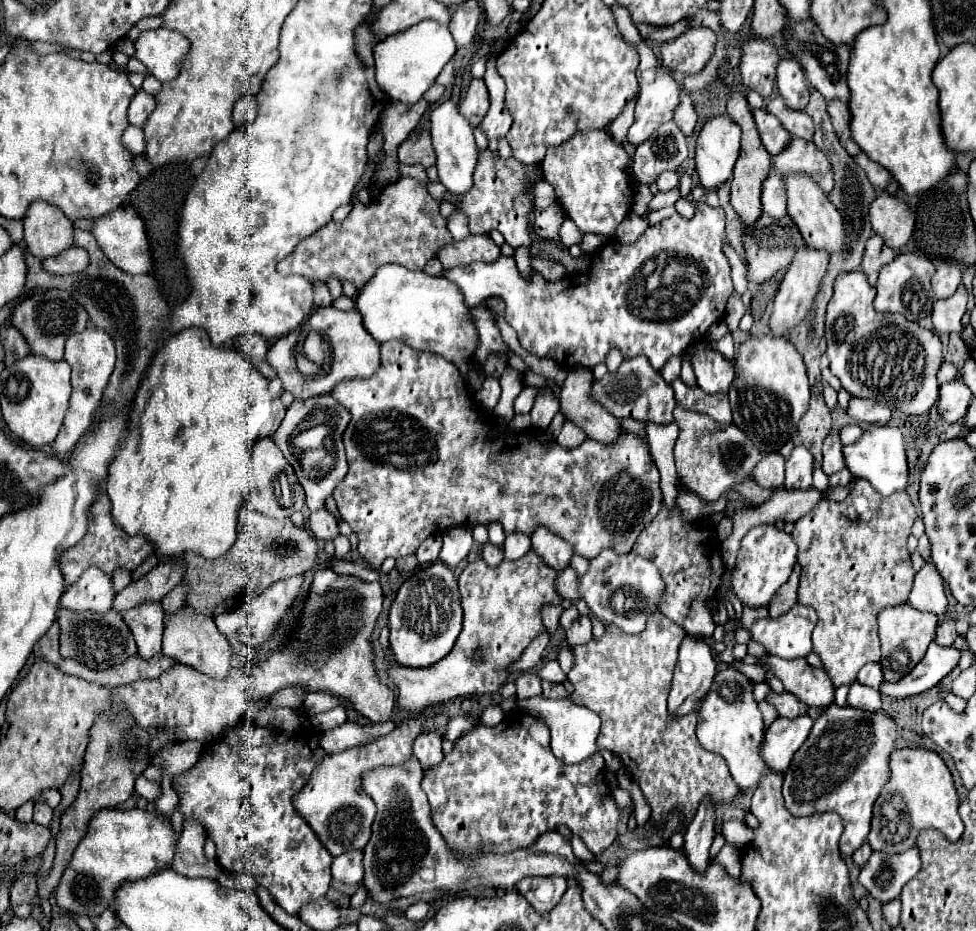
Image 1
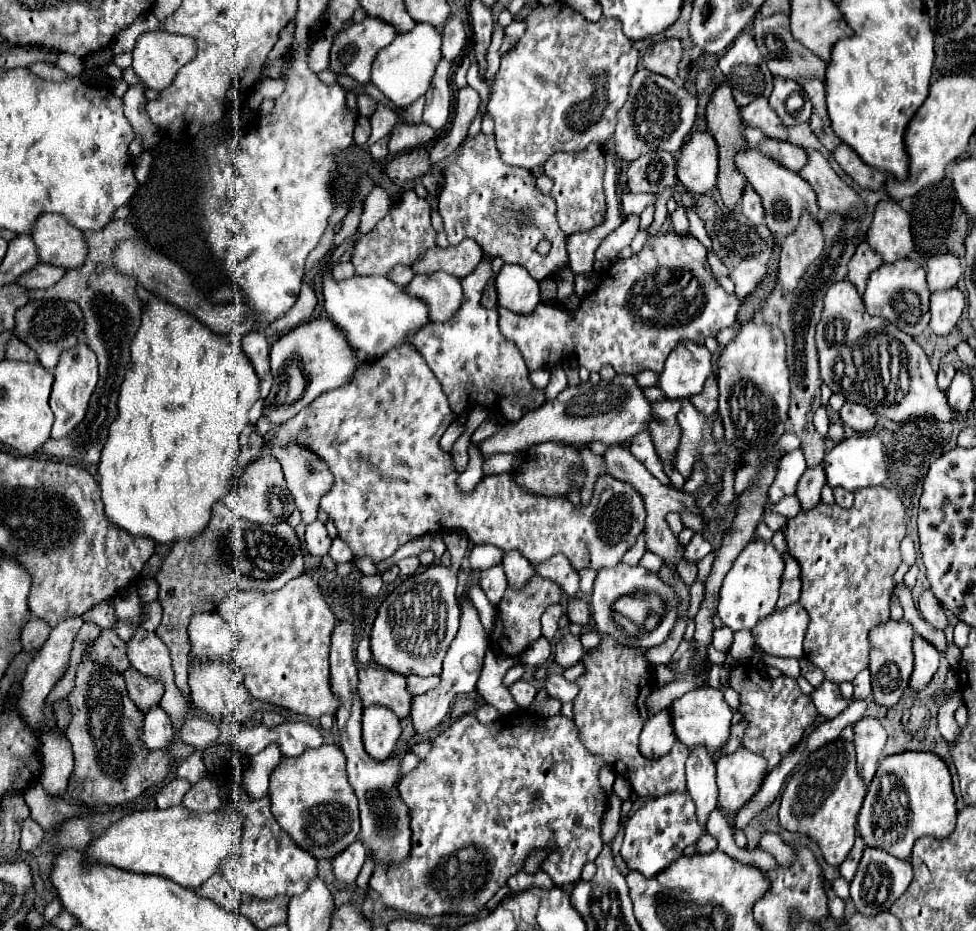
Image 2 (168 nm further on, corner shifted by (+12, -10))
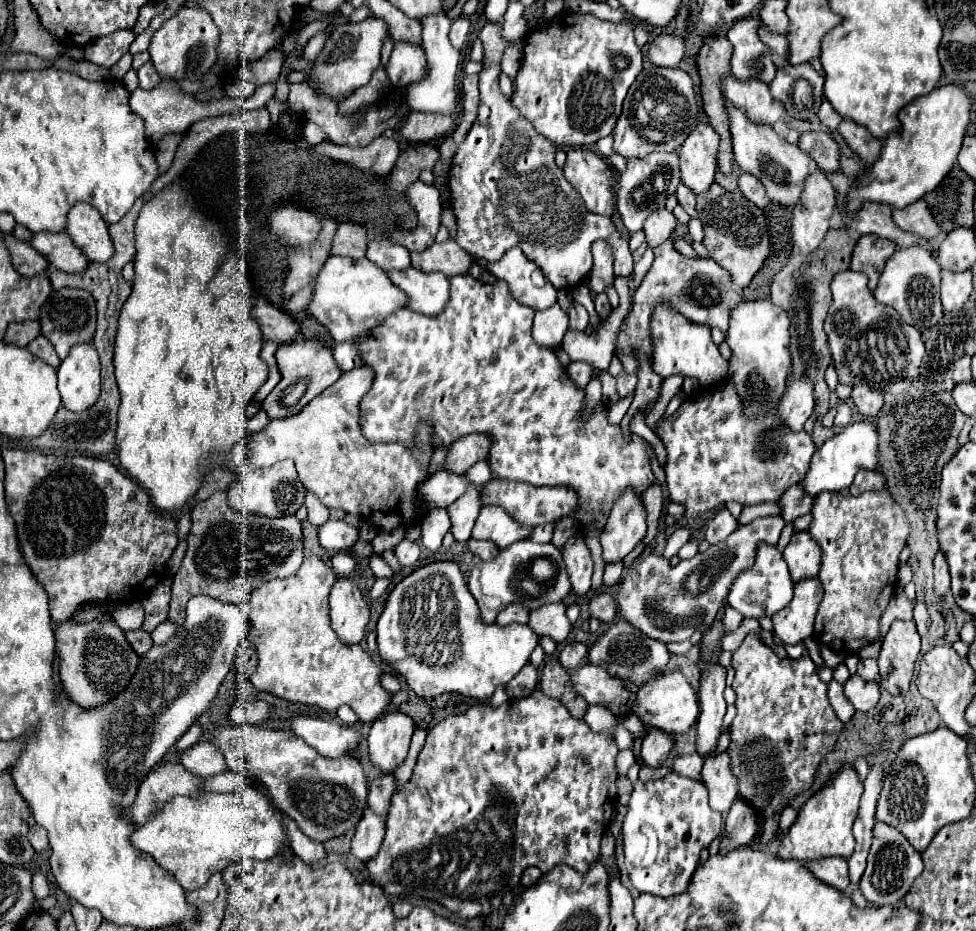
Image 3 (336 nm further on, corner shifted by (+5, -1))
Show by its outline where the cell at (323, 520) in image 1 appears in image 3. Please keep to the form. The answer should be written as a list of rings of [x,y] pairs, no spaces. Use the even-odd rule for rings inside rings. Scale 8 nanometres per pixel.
[[[328,520],[328,524],[318,528],[320,544],[330,552],[350,550],[360,538],[360,530],[356,526],[346,524],[344,520]]]

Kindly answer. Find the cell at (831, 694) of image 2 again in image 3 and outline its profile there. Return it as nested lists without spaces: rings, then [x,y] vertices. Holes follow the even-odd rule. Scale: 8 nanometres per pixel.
[[[854,674],[846,684],[844,684],[846,696],[848,700],[854,704],[856,710],[860,712],[868,712],[872,708],[876,708],[878,700],[880,700],[880,686],[876,680],[866,682],[862,680],[858,674]]]

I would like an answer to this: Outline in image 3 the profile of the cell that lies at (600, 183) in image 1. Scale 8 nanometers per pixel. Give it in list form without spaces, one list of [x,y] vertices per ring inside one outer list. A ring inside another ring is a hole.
[[[572,148],[568,152],[564,176],[580,192],[590,212],[612,216],[612,180],[616,178],[616,172],[608,166],[606,158],[586,148]]]

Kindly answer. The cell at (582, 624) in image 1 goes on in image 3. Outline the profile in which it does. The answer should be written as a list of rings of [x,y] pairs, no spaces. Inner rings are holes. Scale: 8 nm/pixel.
[[[572,640],[572,642],[564,644],[564,648],[562,648],[562,652],[560,652],[560,664],[562,664],[566,670],[574,670],[574,668],[578,668],[578,666],[584,662],[586,654],[588,654],[588,646],[582,644],[582,642]]]

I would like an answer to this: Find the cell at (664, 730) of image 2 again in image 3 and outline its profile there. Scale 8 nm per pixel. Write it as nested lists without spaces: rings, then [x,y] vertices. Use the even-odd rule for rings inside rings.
[[[648,732],[648,736],[642,740],[642,748],[640,748],[640,760],[644,762],[644,766],[650,768],[660,768],[670,750],[674,748],[674,740],[670,736],[664,736],[664,732]]]

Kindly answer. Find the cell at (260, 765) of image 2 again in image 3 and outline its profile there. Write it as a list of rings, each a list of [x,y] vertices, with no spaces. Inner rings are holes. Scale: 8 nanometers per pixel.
[[[284,816],[284,826],[288,828],[288,836],[290,836],[290,844],[292,844],[294,854],[298,854],[306,864],[320,862],[326,856],[324,846],[320,842],[314,842],[312,838],[304,836],[302,830],[296,826],[296,822],[290,820],[288,816]]]

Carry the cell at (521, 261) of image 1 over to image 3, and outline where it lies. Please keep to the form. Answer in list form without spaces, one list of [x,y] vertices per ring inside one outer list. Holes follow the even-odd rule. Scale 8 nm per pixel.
[[[518,248],[508,250],[498,262],[486,262],[484,268],[496,278],[506,280],[516,300],[532,306],[534,310],[550,308],[558,300],[558,290],[552,286],[552,282],[546,280],[542,270],[520,254]]]

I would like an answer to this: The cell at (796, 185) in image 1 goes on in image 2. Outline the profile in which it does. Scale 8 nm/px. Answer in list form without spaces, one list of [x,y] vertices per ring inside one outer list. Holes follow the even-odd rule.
[[[745,149],[745,153],[741,151],[735,159],[737,167],[745,173],[747,181],[753,185],[753,189],[761,195],[763,199],[763,207],[765,207],[765,225],[779,235],[789,235],[795,231],[795,227],[801,221],[801,215],[807,211],[811,213],[819,223],[819,207],[817,207],[817,197],[813,193],[813,189],[809,189],[809,185],[795,173],[789,171],[781,165],[777,165],[775,161],[771,161],[767,155],[755,151],[755,149]]]

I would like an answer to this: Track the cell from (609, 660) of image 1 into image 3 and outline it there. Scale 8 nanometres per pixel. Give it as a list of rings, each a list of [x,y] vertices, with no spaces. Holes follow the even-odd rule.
[[[618,724],[618,728],[616,728],[616,732],[614,732],[614,738],[616,738],[616,744],[618,744],[620,750],[624,750],[624,748],[628,748],[628,746],[634,744],[634,742],[632,742],[632,734],[630,734],[628,730],[624,730],[620,724]]]

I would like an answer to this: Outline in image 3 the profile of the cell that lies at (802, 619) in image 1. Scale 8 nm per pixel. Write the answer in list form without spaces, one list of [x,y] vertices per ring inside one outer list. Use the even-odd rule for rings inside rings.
[[[804,578],[794,584],[792,602],[772,616],[774,632],[784,644],[798,644],[814,632],[814,616],[822,600],[818,578]]]

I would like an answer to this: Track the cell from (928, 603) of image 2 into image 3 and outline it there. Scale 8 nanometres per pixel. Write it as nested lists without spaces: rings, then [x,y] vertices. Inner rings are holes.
[[[942,548],[936,552],[934,558],[934,586],[938,594],[946,594],[950,590],[950,574],[948,574],[948,564]]]

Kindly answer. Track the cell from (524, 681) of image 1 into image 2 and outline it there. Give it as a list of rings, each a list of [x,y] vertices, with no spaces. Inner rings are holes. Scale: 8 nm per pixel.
[[[521,679],[515,681],[515,683],[509,687],[509,691],[511,691],[513,699],[517,701],[517,705],[523,707],[523,709],[529,707],[529,703],[533,701],[533,697],[535,697],[535,693],[537,693],[537,689],[535,689],[531,683],[521,681]]]

